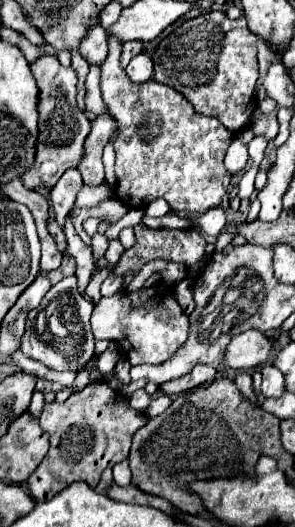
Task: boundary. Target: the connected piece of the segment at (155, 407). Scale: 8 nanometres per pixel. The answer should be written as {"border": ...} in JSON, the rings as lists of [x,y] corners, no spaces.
{"border":[[[159,394],[159,396],[155,396],[155,398],[151,400],[151,404],[149,404],[149,408],[147,408],[145,414],[147,414],[149,418],[155,418],[155,416],[163,414],[163,412],[167,410],[167,406],[171,406],[171,398],[165,396],[165,394]]]}

